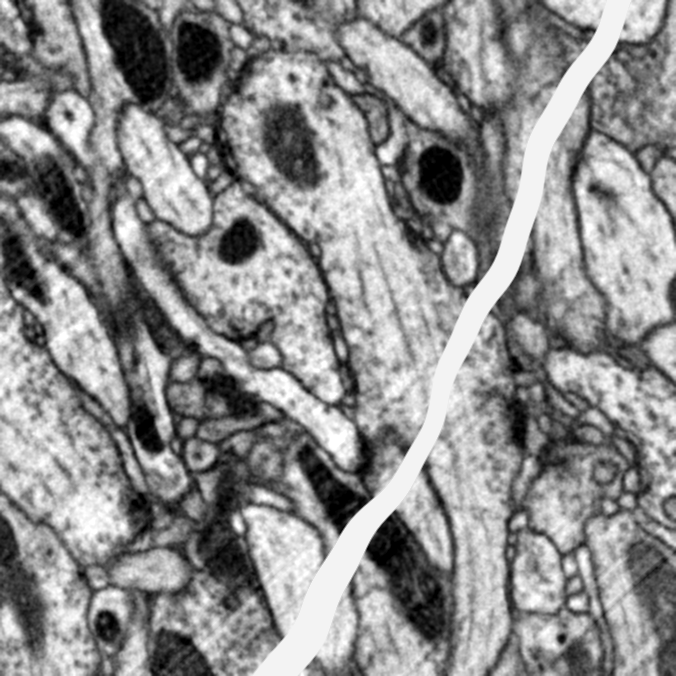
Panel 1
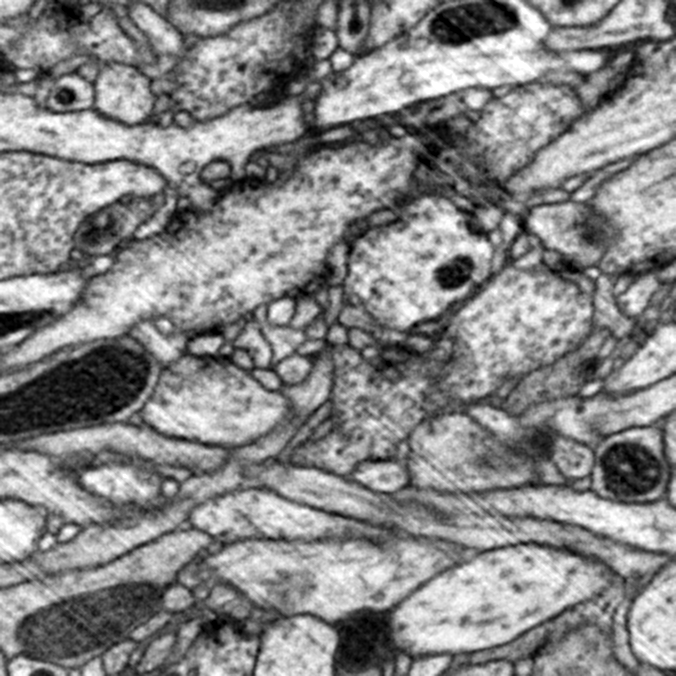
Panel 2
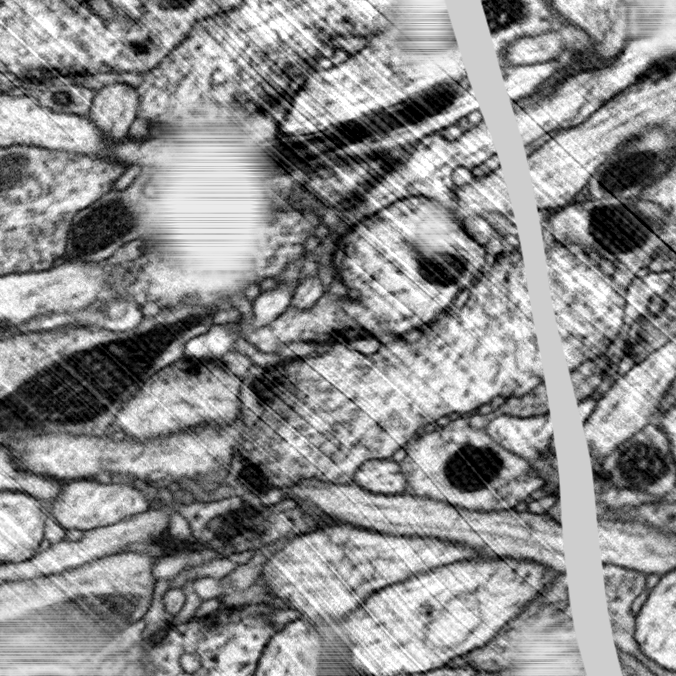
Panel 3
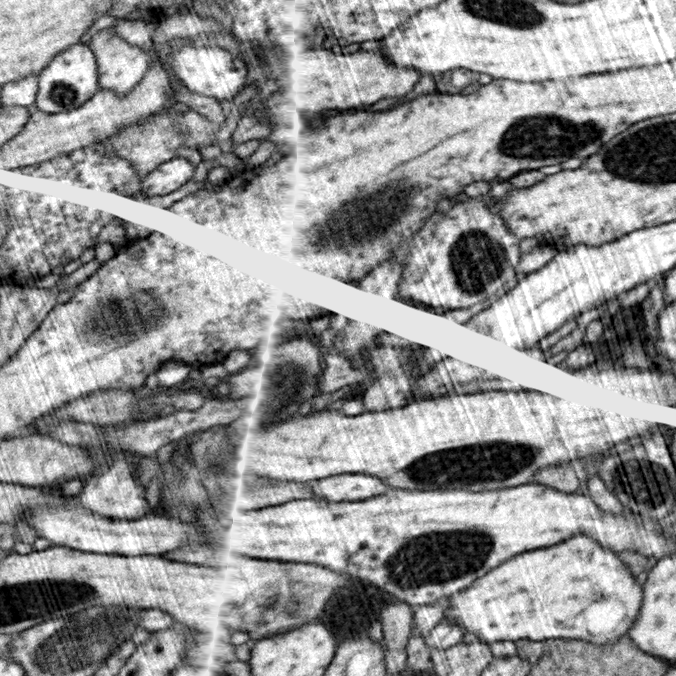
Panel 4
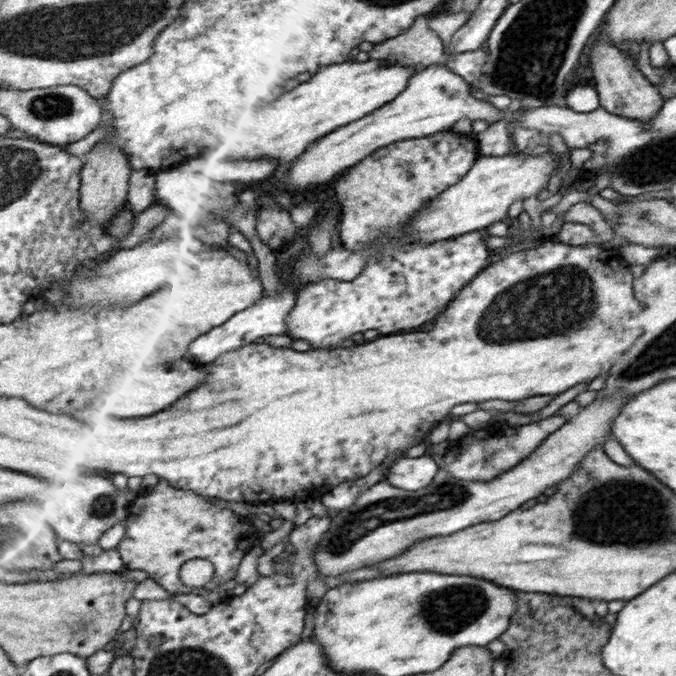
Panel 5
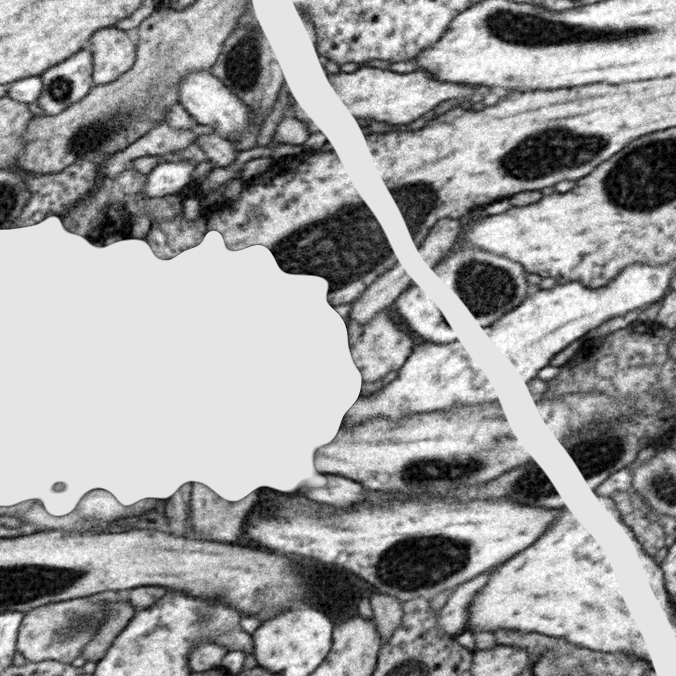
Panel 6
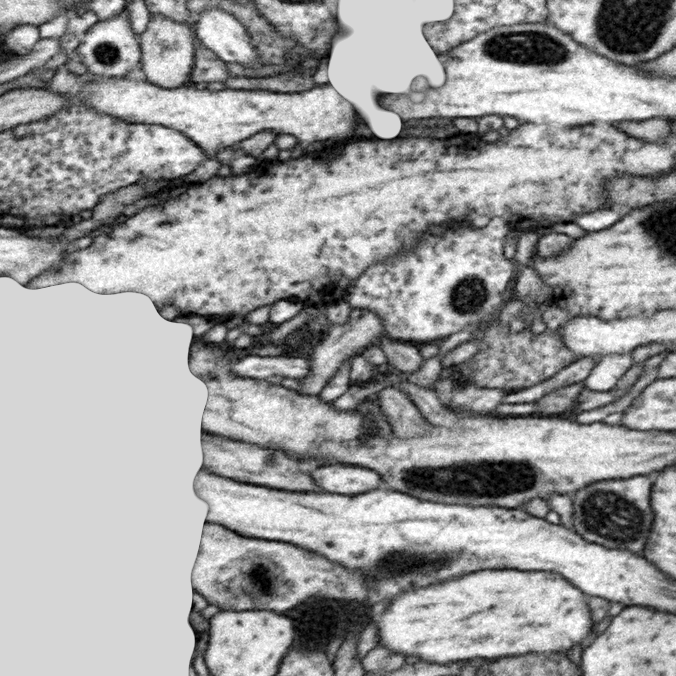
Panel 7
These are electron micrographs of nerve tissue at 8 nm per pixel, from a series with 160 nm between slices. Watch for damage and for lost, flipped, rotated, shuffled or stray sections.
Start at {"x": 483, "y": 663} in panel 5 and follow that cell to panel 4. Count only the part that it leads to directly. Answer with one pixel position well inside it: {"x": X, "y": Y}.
{"x": 502, "y": 674}

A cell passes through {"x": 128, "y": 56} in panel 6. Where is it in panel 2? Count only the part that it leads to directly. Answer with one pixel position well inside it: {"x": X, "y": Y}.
{"x": 124, "y": 94}

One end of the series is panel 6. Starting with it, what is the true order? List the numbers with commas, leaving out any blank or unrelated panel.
6, 4, 7, 2, 3, 1, 5

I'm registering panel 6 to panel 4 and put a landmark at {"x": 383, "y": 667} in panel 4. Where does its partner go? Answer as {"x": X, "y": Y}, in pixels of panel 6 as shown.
{"x": 376, "y": 666}

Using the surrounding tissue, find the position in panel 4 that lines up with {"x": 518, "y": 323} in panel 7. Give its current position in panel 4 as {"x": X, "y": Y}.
{"x": 521, "y": 267}

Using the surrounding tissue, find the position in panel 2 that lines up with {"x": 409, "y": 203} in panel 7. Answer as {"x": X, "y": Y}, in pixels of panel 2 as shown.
{"x": 387, "y": 194}

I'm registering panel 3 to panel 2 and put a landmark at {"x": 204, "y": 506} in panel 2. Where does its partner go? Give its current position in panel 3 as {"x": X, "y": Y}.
{"x": 194, "y": 508}

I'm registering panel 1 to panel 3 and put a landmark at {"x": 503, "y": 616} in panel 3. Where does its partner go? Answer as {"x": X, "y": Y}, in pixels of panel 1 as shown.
{"x": 603, "y": 130}

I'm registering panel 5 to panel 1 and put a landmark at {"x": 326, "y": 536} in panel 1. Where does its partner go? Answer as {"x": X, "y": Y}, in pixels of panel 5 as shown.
{"x": 133, "y": 328}

